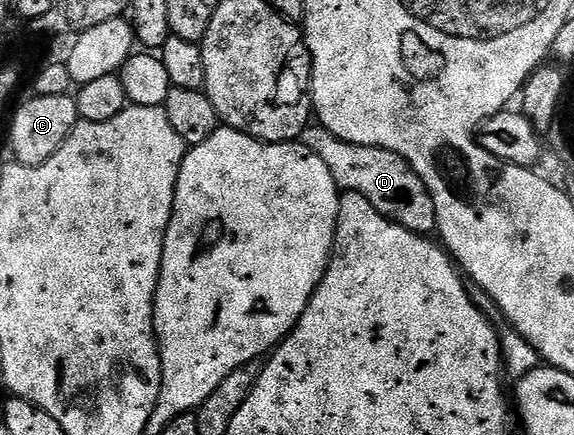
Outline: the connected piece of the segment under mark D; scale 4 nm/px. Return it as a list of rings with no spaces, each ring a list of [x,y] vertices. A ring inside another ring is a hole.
[[[310,125],[306,127],[297,141],[315,153],[315,155],[327,165],[338,190],[358,193],[358,195],[370,201],[378,213],[387,217],[393,223],[397,223],[400,227],[415,232],[417,235],[428,236],[436,230],[437,218],[435,217],[433,200],[431,200],[430,195],[426,193],[425,186],[420,181],[418,175],[397,154],[373,146],[351,145],[342,139],[335,138],[325,127],[320,125]]]

